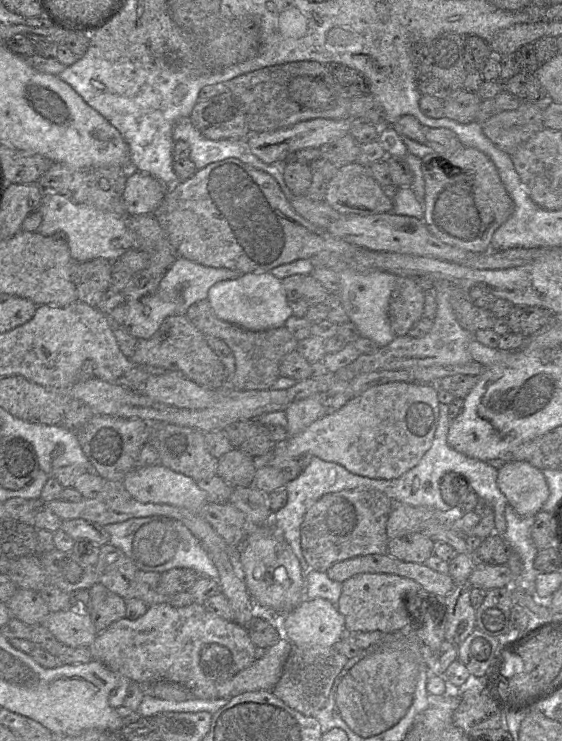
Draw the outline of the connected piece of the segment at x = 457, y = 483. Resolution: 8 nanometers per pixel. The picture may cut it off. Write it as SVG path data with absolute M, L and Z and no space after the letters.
M446 473L440 482L440 493L444 502L453 509L460 509L462 512L479 510L481 507L480 498L470 489L466 479L460 474Z

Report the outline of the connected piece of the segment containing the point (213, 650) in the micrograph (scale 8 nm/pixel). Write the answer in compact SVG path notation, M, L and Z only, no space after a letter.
M216 643L202 649L200 665L204 674L216 682L225 682L237 674L230 650Z

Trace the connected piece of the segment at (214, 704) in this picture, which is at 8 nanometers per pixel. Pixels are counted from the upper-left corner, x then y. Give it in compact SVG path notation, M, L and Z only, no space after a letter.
M144 695L138 713L144 718L151 718L162 712L202 712L214 714L225 706L229 699L220 698L215 700L191 699L186 701L172 701Z

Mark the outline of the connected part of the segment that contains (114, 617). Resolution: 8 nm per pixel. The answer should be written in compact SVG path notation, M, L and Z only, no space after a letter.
M97 582L90 589L90 618L97 634L124 618L126 601Z

